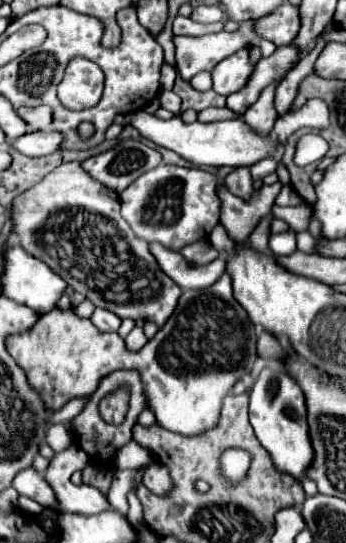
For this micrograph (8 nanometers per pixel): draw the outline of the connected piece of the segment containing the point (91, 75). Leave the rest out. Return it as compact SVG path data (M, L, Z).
M72 58L66 66L66 76L58 86L58 96L64 106L72 110L84 110L98 104L104 88L104 74L102 70L86 60L86 58Z

